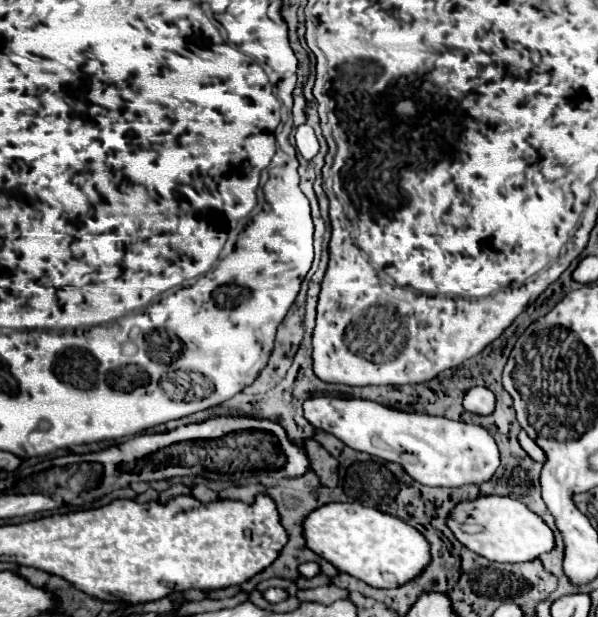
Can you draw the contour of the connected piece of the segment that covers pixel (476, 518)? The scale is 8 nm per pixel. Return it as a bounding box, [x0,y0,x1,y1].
[448,496,554,562]

